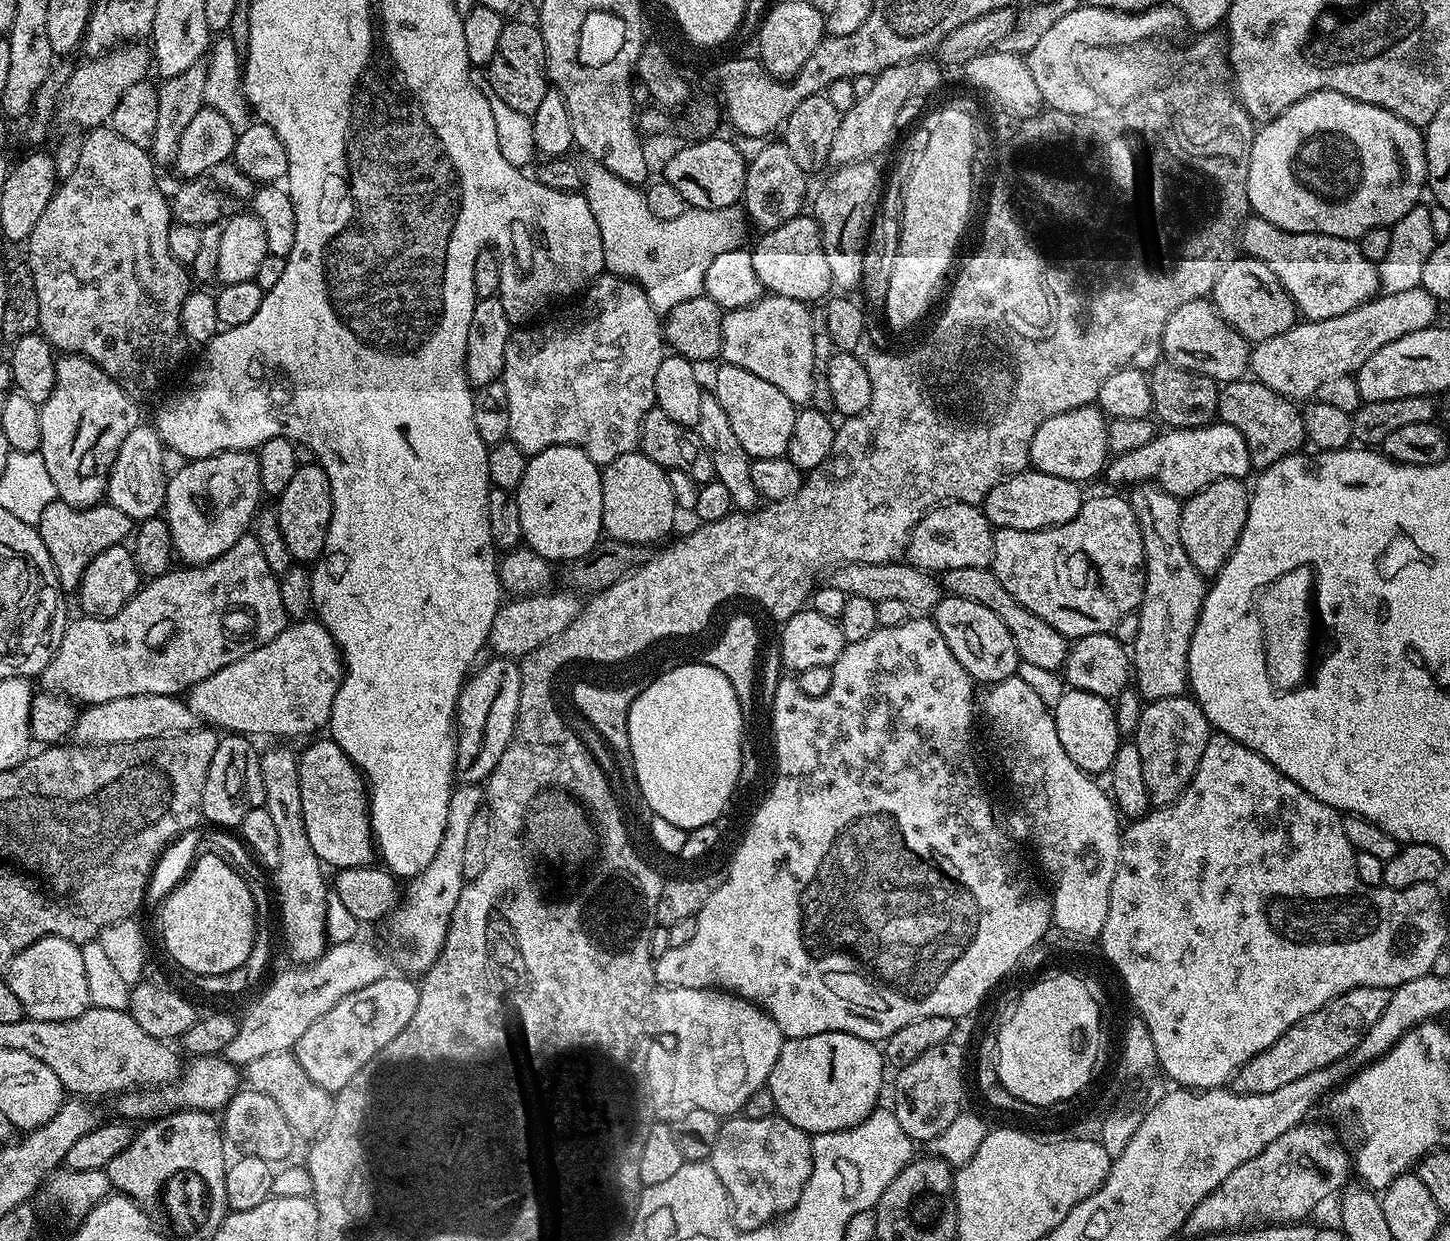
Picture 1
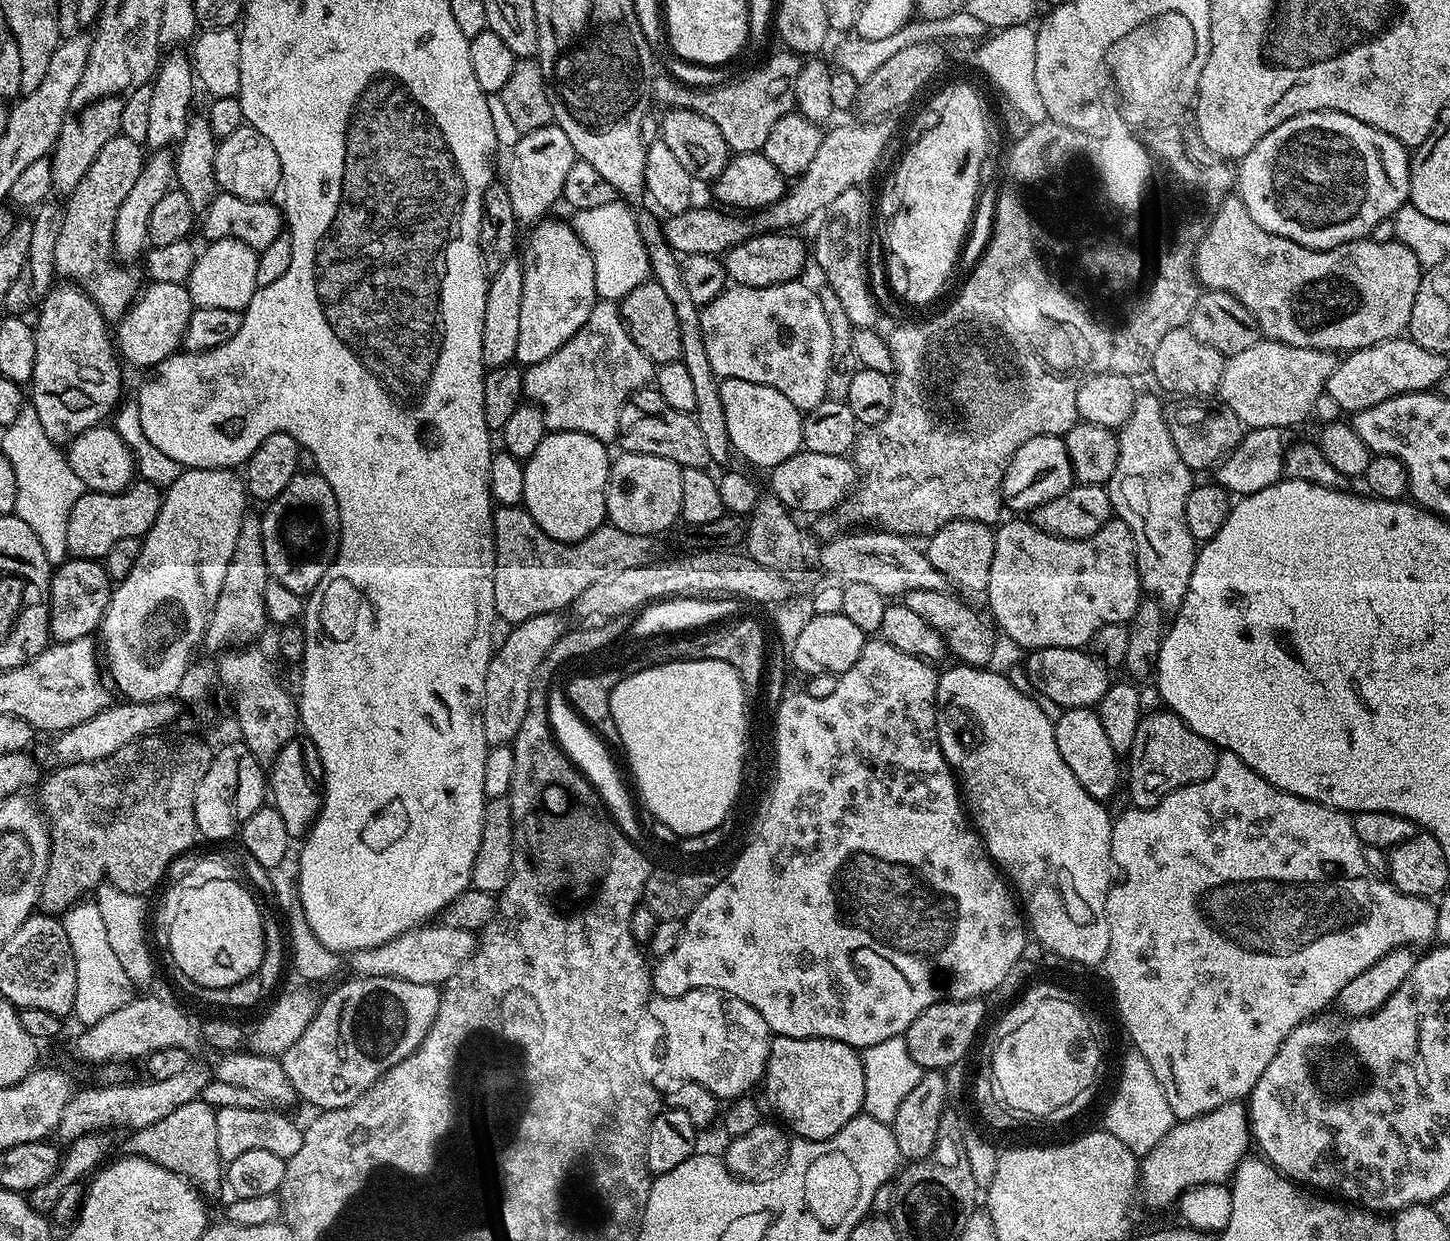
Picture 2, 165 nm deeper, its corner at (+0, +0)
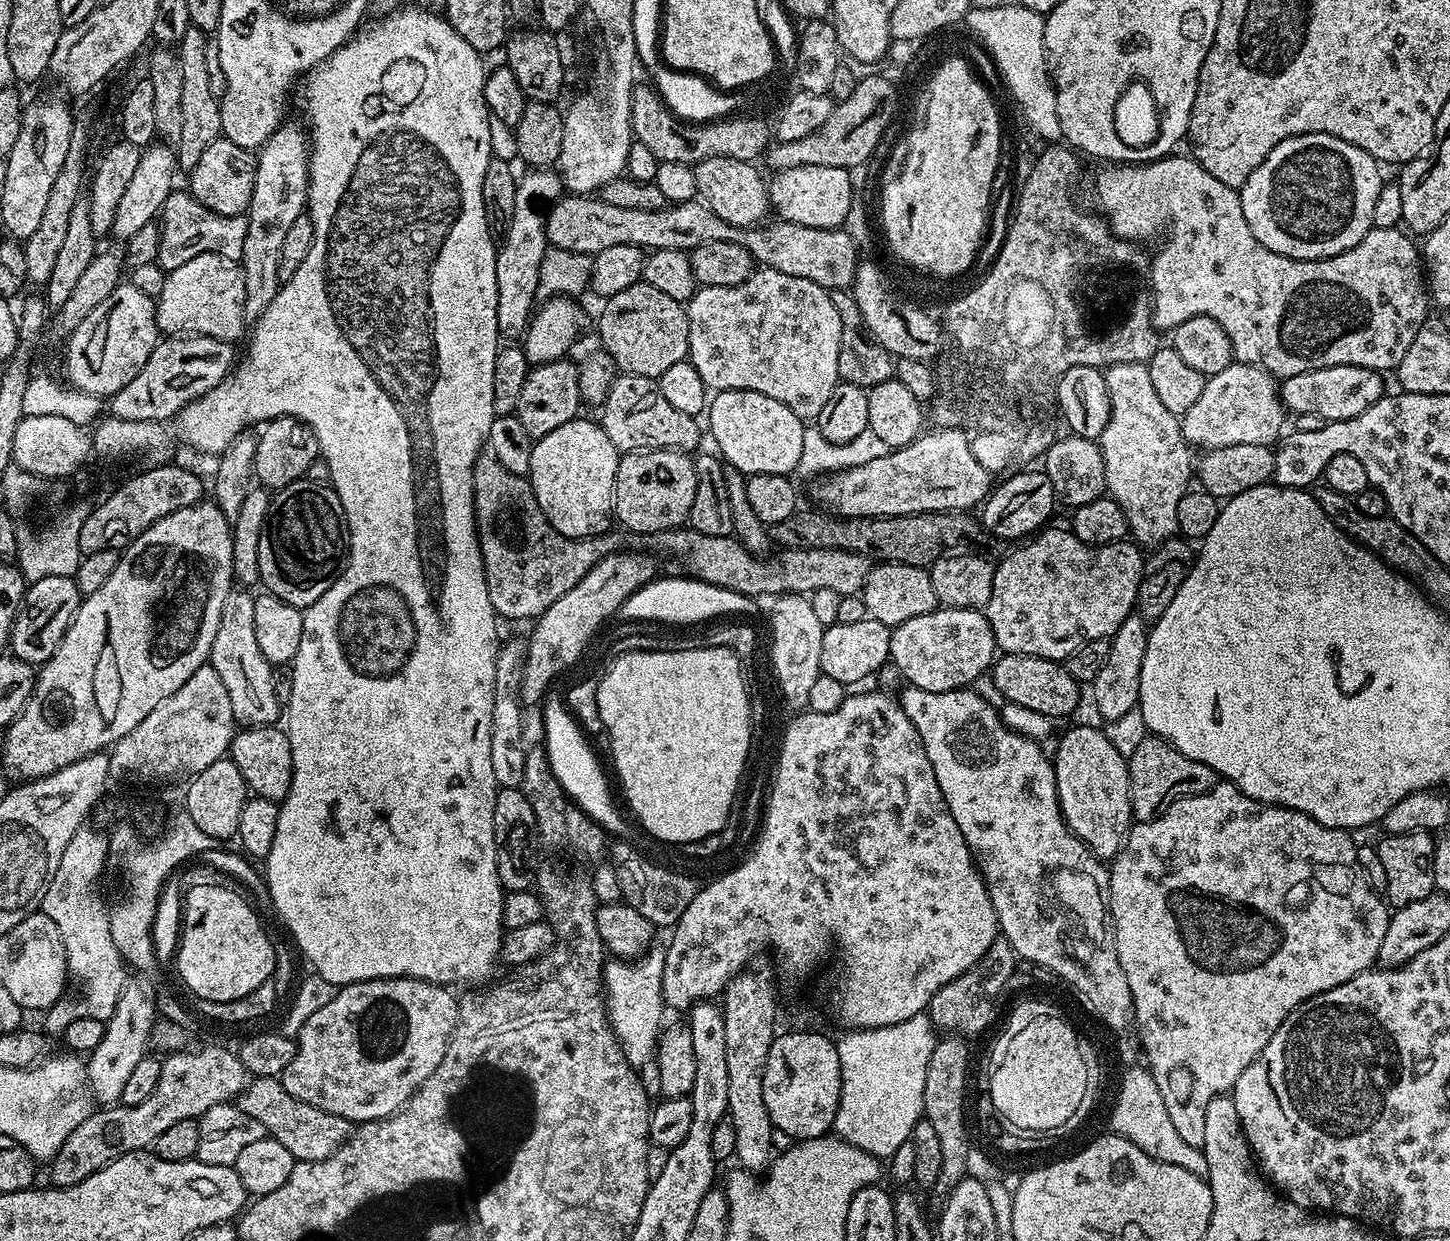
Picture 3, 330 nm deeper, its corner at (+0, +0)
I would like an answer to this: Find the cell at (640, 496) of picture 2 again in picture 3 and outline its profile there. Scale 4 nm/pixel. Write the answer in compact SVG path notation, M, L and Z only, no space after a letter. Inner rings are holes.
M654 450L653 452L623 453L618 462L618 474L616 475L615 519L621 520L632 532L655 534L673 531L687 521L690 506L694 506L694 490L697 486L696 462L687 452Z

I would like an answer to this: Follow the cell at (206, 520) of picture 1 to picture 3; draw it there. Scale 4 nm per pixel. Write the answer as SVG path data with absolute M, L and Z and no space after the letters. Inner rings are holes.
M201 502L179 508L149 526L137 540L133 540L123 549L118 566L114 566L114 574L110 574L110 579L102 585L102 590L94 590L94 594L81 599L80 609L74 614L66 634L60 640L58 650L54 650L54 654L45 664L39 665L26 706L16 719L7 725L5 731L8 732L4 736L4 764L9 768L7 771L13 777L20 776L16 778L24 782L37 780L70 766L70 762L78 762L92 752L107 749L126 734L130 734L130 730L134 730L134 726L138 726L138 722L142 722L142 718L146 718L146 714L150 714L150 710L154 710L158 702L166 702L166 698L170 698L170 694L174 694L174 690L178 690L178 686L182 686L182 682L186 682L186 678L190 678L190 674L194 674L194 670L201 668L208 660L214 634L218 630L218 618L222 618L222 602L226 602L228 593L233 591L233 588L232 530L230 522L215 502Z

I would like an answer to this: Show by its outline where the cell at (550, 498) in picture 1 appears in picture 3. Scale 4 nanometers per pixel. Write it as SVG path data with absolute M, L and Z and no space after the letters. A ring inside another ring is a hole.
M577 418L570 422L562 422L558 430L550 430L532 445L530 454L530 470L528 479L532 481L534 498L538 498L538 506L542 506L542 514L558 530L558 534L566 534L575 540L589 536L599 536L609 531L614 520L614 501L616 499L616 475L618 462L622 453L606 438L606 430L595 419Z

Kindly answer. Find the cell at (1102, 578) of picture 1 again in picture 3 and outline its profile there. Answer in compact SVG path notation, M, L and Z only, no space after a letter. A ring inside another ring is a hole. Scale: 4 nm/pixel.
M1051 528L1016 546L1021 548L1014 549L1004 561L996 564L986 615L1001 653L1063 662L1087 640L1108 640L1118 626L1133 615L1138 586L1144 576L1145 553L1127 539L1117 544L1087 544L1070 530Z

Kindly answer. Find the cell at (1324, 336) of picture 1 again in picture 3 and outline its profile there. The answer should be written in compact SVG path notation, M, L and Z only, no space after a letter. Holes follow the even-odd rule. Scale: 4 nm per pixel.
M1233 362L1226 366L1226 370L1207 377L1198 402L1194 402L1180 420L1184 439L1189 445L1196 447L1197 444L1200 450L1239 444L1272 446L1281 439L1285 428L1286 409L1280 399L1277 377L1256 364L1239 362Z

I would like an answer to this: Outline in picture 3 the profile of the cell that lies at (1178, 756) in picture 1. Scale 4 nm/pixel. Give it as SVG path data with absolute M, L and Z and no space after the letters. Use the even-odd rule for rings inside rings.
M1151 734L1144 739L1138 746L1138 750L1134 750L1134 754L1127 757L1128 762L1128 781L1130 782L1130 802L1132 803L1132 814L1137 821L1152 820L1155 816L1159 816L1169 804L1176 800L1181 800L1187 796L1197 796L1203 792L1209 792L1216 783L1218 777L1214 769L1206 766L1202 762L1194 762L1194 758L1186 758L1186 754L1182 754L1172 744L1167 744L1158 736Z

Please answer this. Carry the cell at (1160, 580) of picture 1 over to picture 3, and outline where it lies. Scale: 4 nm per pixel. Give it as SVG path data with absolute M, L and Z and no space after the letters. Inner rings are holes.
M1126 362L1125 364L1113 364L1104 372L1104 377L1106 378L1106 390L1110 394L1110 406L1112 407L1110 410L1110 422L1106 422L1106 430L1102 430L1098 441L1100 449L1102 450L1104 465L1106 466L1106 482L1108 483L1106 492L1111 499L1118 502L1118 506L1126 514L1126 522L1128 523L1128 531L1131 539L1135 541L1137 545L1152 550L1177 535L1178 502L1182 502L1184 495L1190 491L1188 479L1190 479L1191 476L1193 479L1194 476L1194 456L1192 460L1191 454L1188 453L1188 451L1190 451L1190 445L1188 441L1184 439L1184 435L1180 429L1180 420L1170 410L1166 410L1166 406L1162 406L1162 401L1158 398L1158 394L1154 390L1154 382L1150 382L1150 370L1148 369L1147 363L1135 364L1134 362Z

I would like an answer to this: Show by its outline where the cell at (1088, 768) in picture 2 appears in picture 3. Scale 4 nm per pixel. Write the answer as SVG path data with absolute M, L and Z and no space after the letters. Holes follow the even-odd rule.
M1080 724L1072 728L1056 744L1054 752L1054 767L1056 770L1056 789L1060 812L1068 824L1068 829L1085 844L1095 856L1101 860L1111 861L1120 852L1128 829L1134 823L1132 803L1130 802L1130 782L1128 781L1128 762L1110 743L1110 738L1099 727L1091 728L1088 724Z

